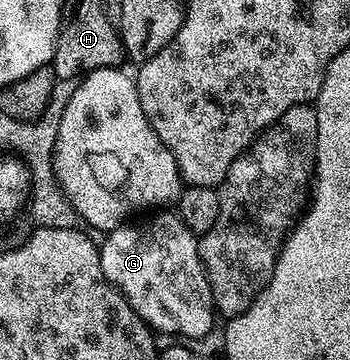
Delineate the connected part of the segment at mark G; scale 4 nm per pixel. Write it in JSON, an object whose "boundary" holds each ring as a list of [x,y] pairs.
{"boundary":[[[156,213],[153,219],[148,219],[145,223],[140,223],[137,227],[128,227],[132,225],[121,225],[114,231],[109,231],[103,236],[104,243],[99,244],[100,260],[102,261],[102,273],[106,273],[106,277],[111,283],[124,294],[128,304],[136,310],[138,317],[142,317],[144,322],[152,328],[153,332],[161,333],[165,331],[168,335],[181,335],[181,340],[192,341],[188,339],[200,339],[203,335],[208,335],[212,331],[212,315],[214,316],[214,304],[212,302],[212,290],[210,289],[210,281],[206,277],[206,269],[202,265],[202,257],[200,256],[200,245],[198,237],[188,228],[186,221],[182,221],[179,214],[160,215],[164,213]]]}

